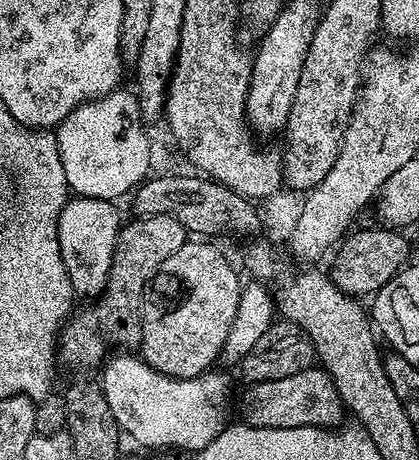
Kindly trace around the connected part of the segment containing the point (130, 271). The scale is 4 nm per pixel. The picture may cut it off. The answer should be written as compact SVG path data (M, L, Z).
M138 216L133 219L135 222L130 222L121 227L118 231L118 247L114 249L114 263L110 269L110 279L106 282L106 289L98 295L97 298L93 299L82 311L77 314L77 312L71 313L69 315L68 321L63 325L60 331L60 345L57 347L56 354L66 366L71 366L74 370L90 370L95 366L95 368L101 367L103 365L104 359L107 357L106 346L118 346L114 348L121 348L126 352L134 352L139 349L142 345L142 298L146 295L146 287L150 285L150 281L154 279L154 274L160 267L164 264L164 260L168 260L168 256L172 256L172 252L180 252L180 248L188 241L188 231L184 224L180 224L180 220L176 220L172 216L152 216L147 218L145 216Z

